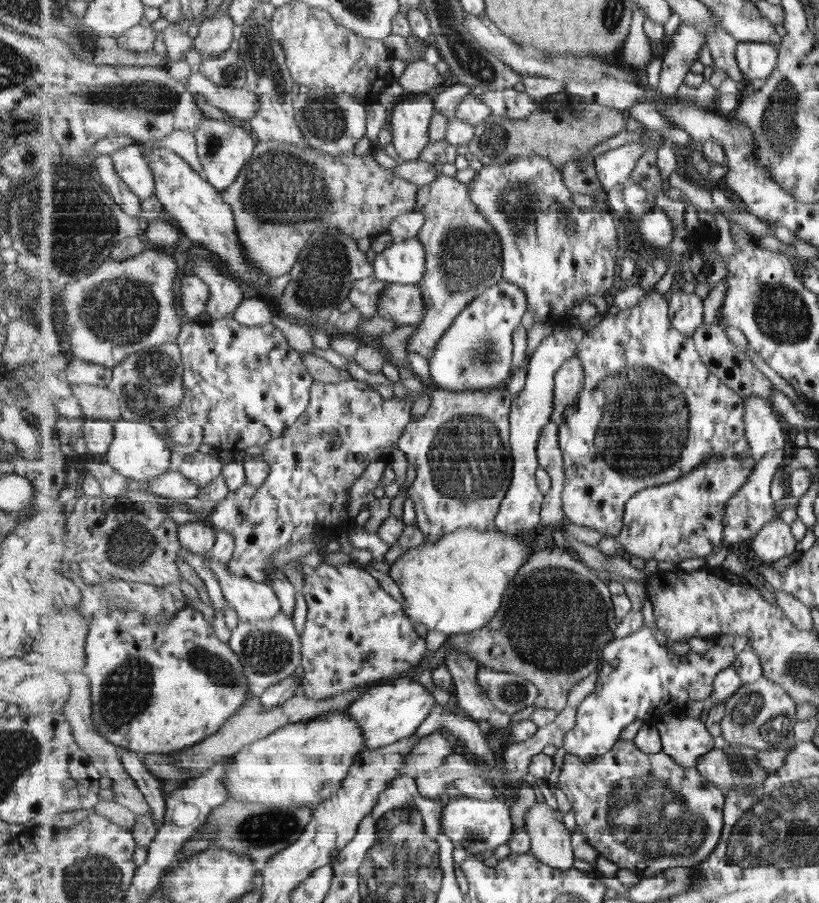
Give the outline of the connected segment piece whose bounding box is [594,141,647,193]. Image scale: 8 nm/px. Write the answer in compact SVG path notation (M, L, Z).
M639 141L627 142L595 158L595 170L605 192L608 193L617 184L630 182L633 168L637 166L637 162L645 154L645 150L647 150L647 147L641 145Z

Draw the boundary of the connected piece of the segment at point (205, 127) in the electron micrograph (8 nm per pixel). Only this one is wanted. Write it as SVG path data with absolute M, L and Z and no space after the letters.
M203 117L203 123L199 123L194 135L197 140L197 156L203 162L205 177L219 193L235 184L237 176L253 156L259 141L246 125L233 120L225 122L224 119L216 120L208 117Z

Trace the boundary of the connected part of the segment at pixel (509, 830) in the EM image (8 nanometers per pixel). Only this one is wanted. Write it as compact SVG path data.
M467 796L449 799L442 824L443 831L451 837L456 848L464 848L467 855L481 856L482 852L508 844L516 831L511 820L511 808L499 797L493 800L479 800Z

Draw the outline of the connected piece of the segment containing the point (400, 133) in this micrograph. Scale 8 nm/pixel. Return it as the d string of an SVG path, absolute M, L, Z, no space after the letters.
M407 93L391 110L389 122L393 145L400 160L406 165L411 160L421 158L419 154L430 143L429 128L435 111L433 97L421 93Z

